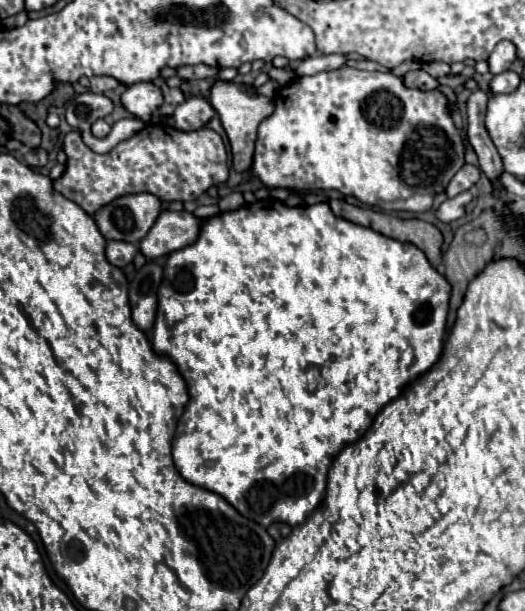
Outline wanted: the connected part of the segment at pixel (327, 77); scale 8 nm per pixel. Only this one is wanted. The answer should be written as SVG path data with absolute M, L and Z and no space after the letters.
M341 67L335 71L321 71L313 77L297 77L293 83L279 89L273 115L259 125L249 171L269 189L335 189L383 211L421 213L431 209L433 197L445 189L453 175L465 165L463 137L447 107L449 101L441 91L407 87L403 79L393 73Z

